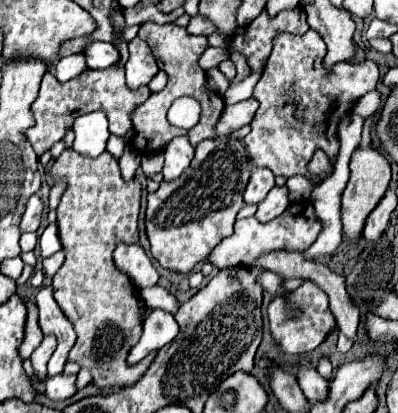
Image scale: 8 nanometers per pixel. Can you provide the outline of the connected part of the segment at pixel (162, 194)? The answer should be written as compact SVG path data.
M227 135L227 137L213 137L207 141L201 141L195 147L195 157L189 165L189 169L173 181L161 181L159 189L155 193L149 193L147 197L147 235L151 241L151 253L153 257L171 271L177 273L189 273L197 263L201 263L213 247L229 237L233 233L235 215L245 205L243 193L245 185L251 177L251 163L245 151L245 145L241 139Z

